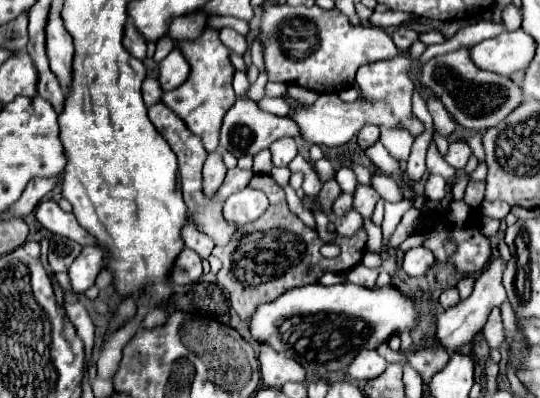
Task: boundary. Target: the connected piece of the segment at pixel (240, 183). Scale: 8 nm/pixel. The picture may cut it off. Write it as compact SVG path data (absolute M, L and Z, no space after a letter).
M157 102L157 104L149 106L149 118L151 118L153 126L161 132L161 136L169 142L171 150L173 150L173 152L177 154L177 158L179 158L181 190L183 190L183 200L185 200L185 204L187 204L187 212L189 212L191 218L195 220L197 228L199 228L203 234L207 234L207 236L215 242L215 246L221 246L221 248L223 248L225 244L229 244L229 240L235 236L235 232L237 232L237 228L239 228L237 224L233 224L233 222L229 222L229 220L223 218L223 204L225 204L225 200L227 200L233 192L239 192L241 188L245 188L245 186L249 184L249 180L253 178L253 170L241 170L241 168L229 170L227 176L225 176L223 186L221 186L213 196L207 196L207 194L203 192L203 176L201 176L201 166L203 166L205 158L207 158L207 150L205 150L205 146L201 144L201 138L199 138L197 134L191 134L189 128L185 126L185 122L183 122L169 106L165 106L163 102Z

